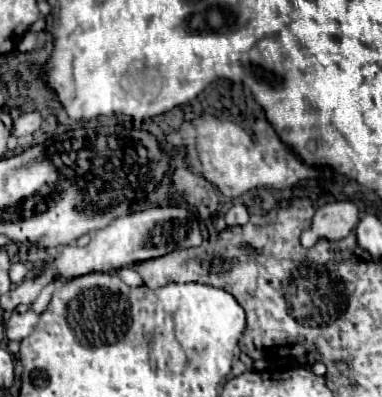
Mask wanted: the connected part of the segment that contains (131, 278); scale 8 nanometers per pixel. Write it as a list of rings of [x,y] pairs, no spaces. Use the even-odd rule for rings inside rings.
[[[123,269],[123,271],[119,271],[119,277],[121,277],[129,287],[141,287],[141,285],[143,285],[141,275],[139,275],[137,271],[133,271],[133,269]]]

